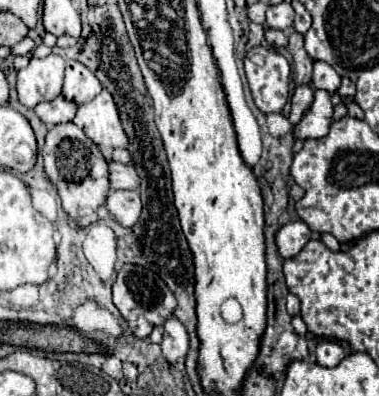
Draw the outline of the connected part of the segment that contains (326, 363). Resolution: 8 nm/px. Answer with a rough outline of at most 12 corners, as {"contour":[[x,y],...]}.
{"contour":[[321,339],[315,349],[317,363],[335,367],[345,359],[337,341]]}

